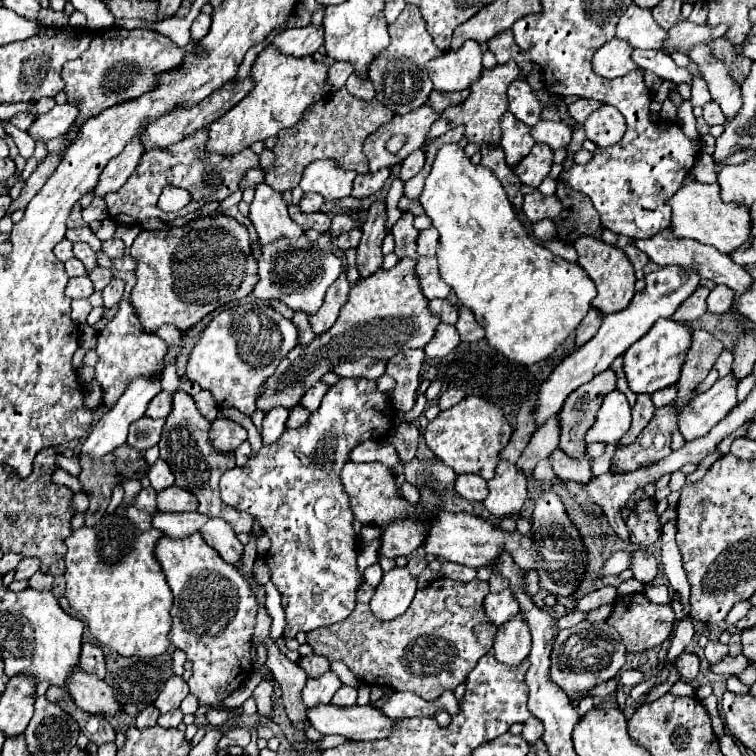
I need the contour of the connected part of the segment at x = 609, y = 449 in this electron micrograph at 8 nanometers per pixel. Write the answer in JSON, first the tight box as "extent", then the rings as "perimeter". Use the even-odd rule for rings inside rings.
{"extent":[592,444,615,476],"perimeter":[[[607,444],[604,454],[592,460],[592,472],[595,476],[609,472],[610,462],[614,455],[615,448],[615,444]]]}

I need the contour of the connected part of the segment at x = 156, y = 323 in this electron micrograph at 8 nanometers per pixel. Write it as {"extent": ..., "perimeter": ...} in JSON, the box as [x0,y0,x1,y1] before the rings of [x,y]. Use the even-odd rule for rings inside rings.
{"extent":[130,216,258,332],"perimeter":[[[208,216],[196,218],[182,228],[162,228],[162,230],[142,230],[130,254],[138,260],[136,264],[136,286],[132,290],[132,304],[138,310],[138,318],[146,332],[154,332],[162,324],[174,324],[178,330],[188,330],[198,324],[206,314],[222,308],[228,302],[246,298],[258,276],[256,276],[256,260],[252,258],[252,246],[248,238],[248,230],[242,222],[232,216]]]}

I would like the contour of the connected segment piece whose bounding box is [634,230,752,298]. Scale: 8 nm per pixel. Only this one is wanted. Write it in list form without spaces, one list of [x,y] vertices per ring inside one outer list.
[[[664,230],[648,240],[634,240],[634,244],[648,254],[648,258],[652,262],[656,262],[658,266],[682,266],[686,270],[694,270],[700,278],[710,278],[714,282],[726,284],[732,290],[736,290],[736,298],[740,298],[748,286],[752,284],[752,276],[736,262],[732,262],[732,258],[728,254],[722,254],[720,250],[716,250],[714,246],[706,246],[700,244],[696,240],[686,240],[686,238],[676,238],[670,230]]]

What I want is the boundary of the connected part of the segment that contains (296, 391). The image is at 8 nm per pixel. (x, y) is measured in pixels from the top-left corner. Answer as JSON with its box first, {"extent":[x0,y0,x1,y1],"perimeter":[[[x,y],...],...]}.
{"extent":[258,258,440,412],"perimeter":[[[402,258],[394,268],[378,270],[370,278],[356,282],[336,324],[326,334],[316,336],[310,346],[296,346],[278,364],[276,372],[268,378],[266,392],[258,398],[258,408],[270,412],[274,406],[298,406],[304,392],[340,360],[358,360],[366,354],[372,358],[392,358],[408,348],[424,348],[432,340],[440,318],[428,310],[428,298],[420,290],[414,268],[416,260]]]}

